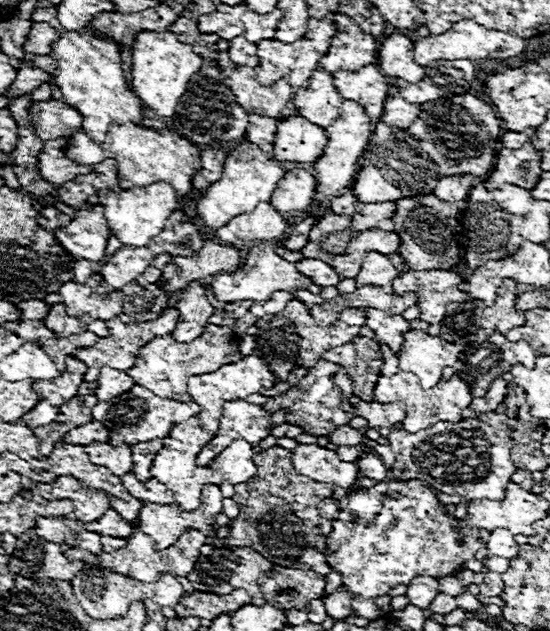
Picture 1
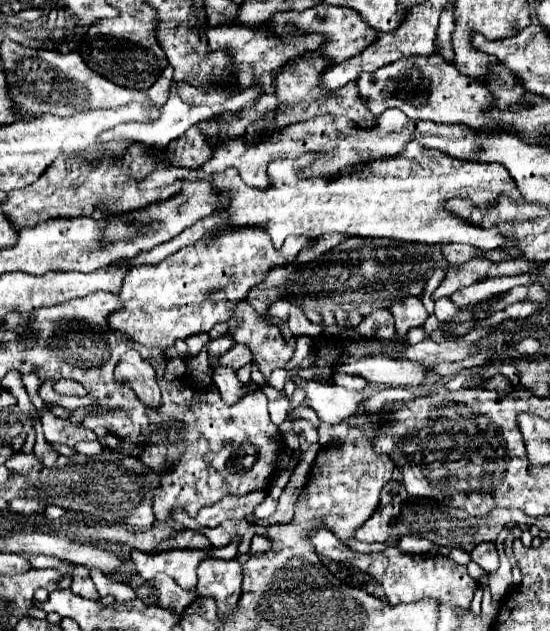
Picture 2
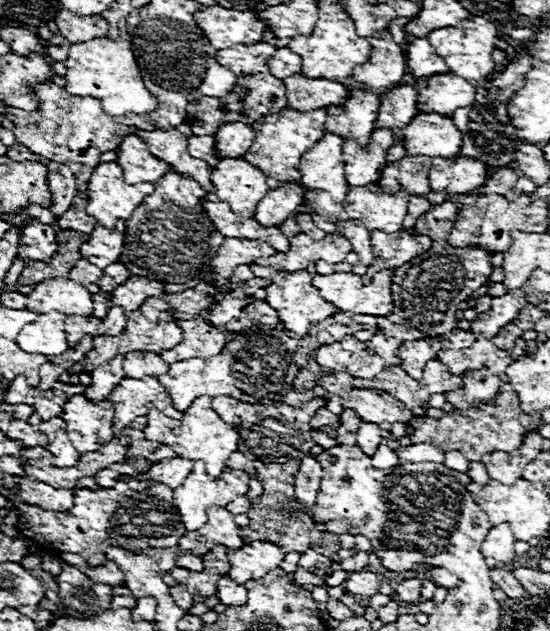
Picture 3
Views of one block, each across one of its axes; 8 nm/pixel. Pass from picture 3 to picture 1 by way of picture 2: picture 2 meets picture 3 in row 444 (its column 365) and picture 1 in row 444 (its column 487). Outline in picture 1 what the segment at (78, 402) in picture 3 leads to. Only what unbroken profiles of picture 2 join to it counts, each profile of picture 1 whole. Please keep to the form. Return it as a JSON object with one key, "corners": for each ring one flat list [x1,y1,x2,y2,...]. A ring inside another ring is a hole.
{"corners":[[92,442,84,448,86,454,90,456,90,462,108,468,114,476,124,476,126,472,132,470,132,452,130,446,126,444,112,446,108,442]]}

